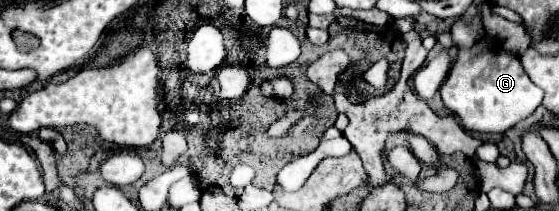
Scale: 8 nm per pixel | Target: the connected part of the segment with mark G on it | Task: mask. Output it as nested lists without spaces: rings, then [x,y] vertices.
[[[491,46],[491,50],[475,58],[469,54],[469,48],[459,48],[459,58],[439,92],[445,108],[457,114],[467,130],[495,134],[505,134],[517,122],[531,116],[543,100],[543,90],[531,82],[519,58],[497,46]]]

